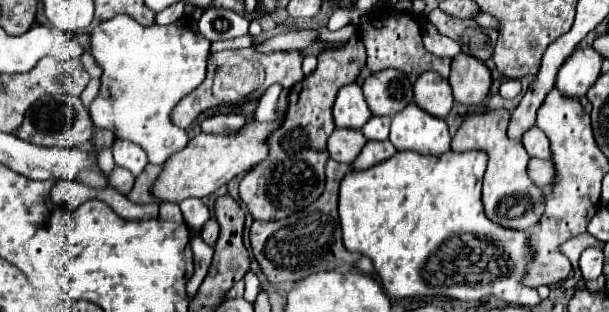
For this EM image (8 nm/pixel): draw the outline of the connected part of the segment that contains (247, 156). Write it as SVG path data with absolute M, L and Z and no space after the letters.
M287 90L281 92L279 96L279 112L281 118L277 122L255 122L251 120L247 126L239 130L239 134L231 136L215 136L215 134L197 134L195 138L189 140L189 144L175 152L165 164L161 174L157 176L151 196L161 200L161 202L175 202L181 204L187 198L203 198L213 194L217 188L225 186L229 180L233 180L237 174L251 170L257 162L261 162L267 156L267 146L265 140L267 136L277 130L283 122L283 114L287 110Z

